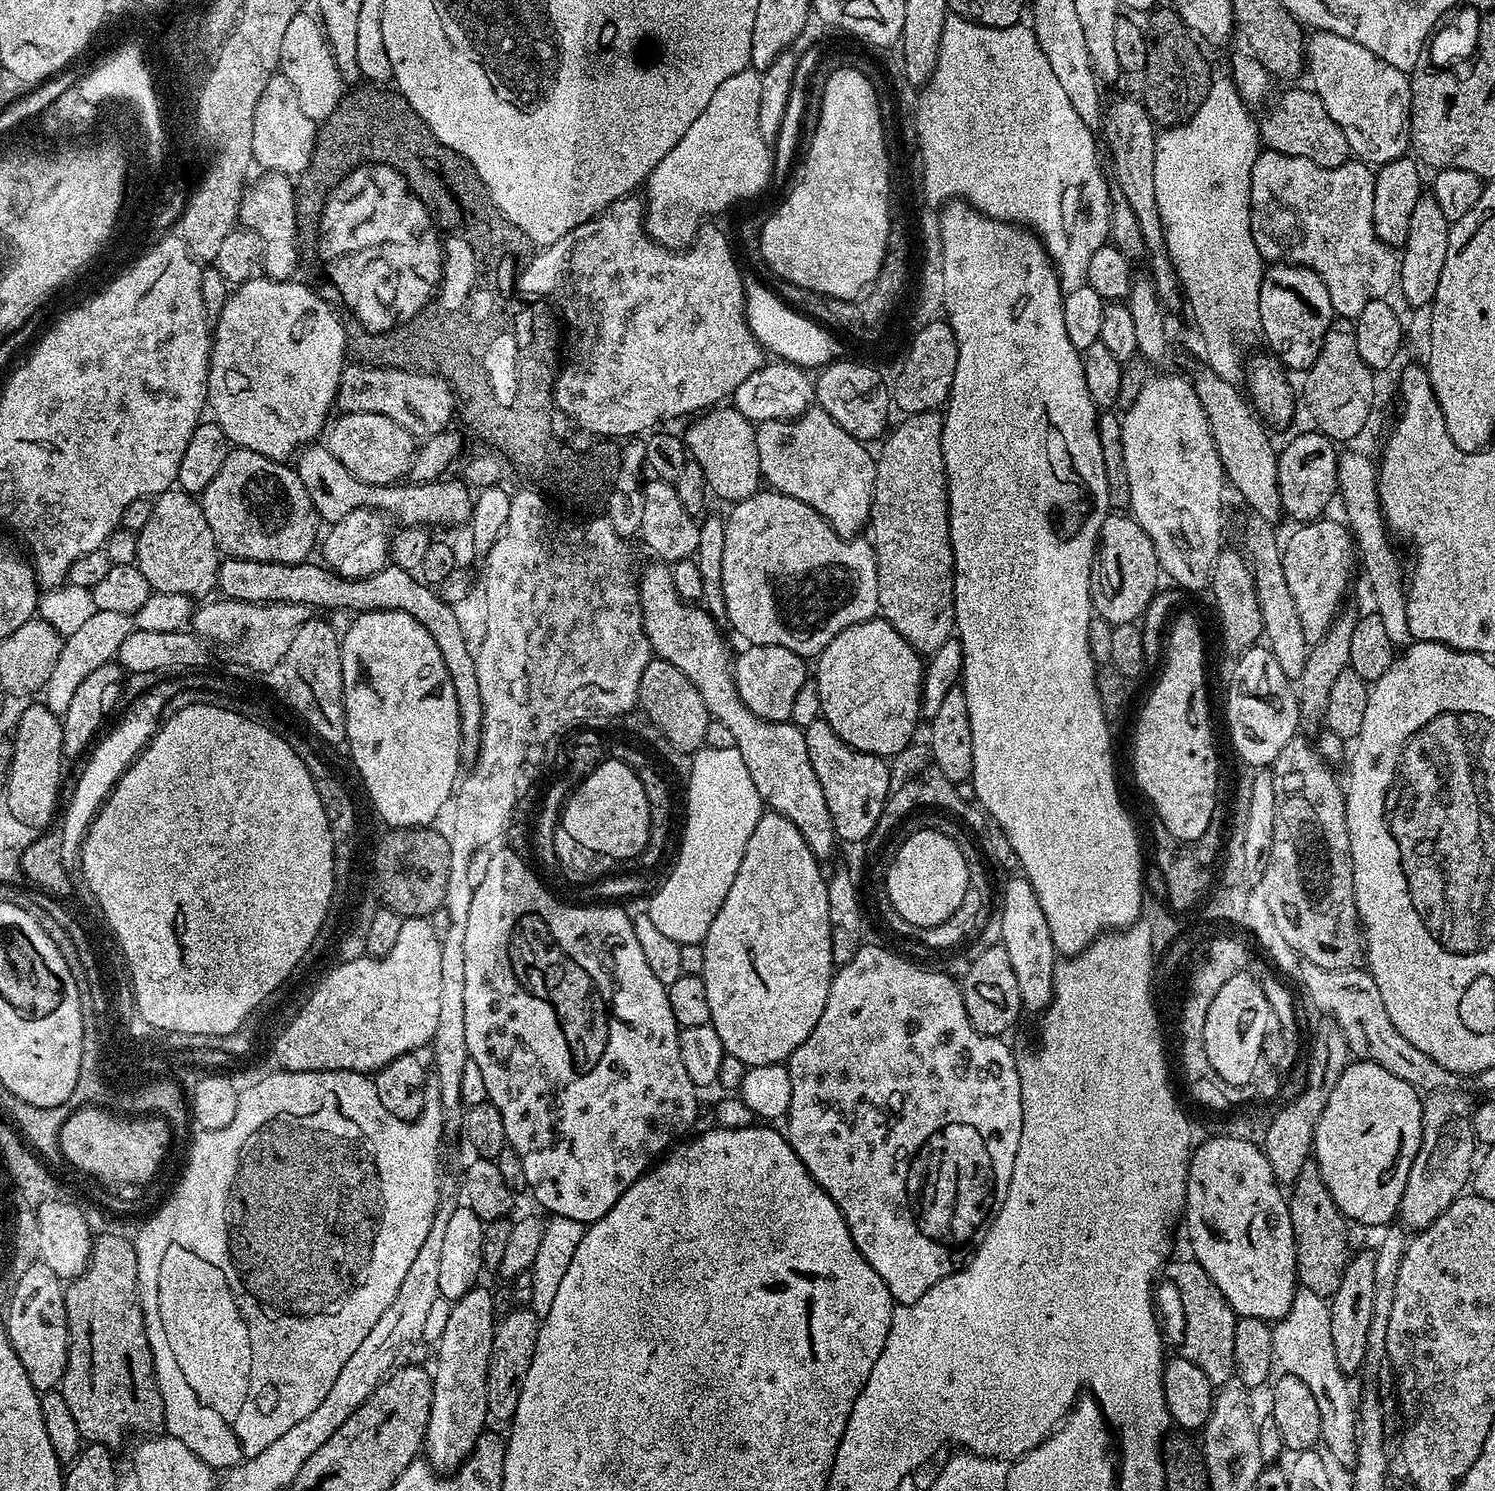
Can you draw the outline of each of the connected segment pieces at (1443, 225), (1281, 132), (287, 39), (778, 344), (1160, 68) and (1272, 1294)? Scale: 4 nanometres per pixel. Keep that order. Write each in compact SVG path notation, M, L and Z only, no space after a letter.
M1422 194L1418 202L1414 202L1414 211L1410 214L1410 234L1406 234L1406 242L1398 256L1398 292L1404 295L1408 304L1416 308L1427 309L1438 290L1438 278L1442 278L1442 262L1446 262L1446 245L1450 243L1450 222L1444 213L1443 203L1428 194Z
M1292 88L1274 100L1271 101L1272 109L1258 120L1260 139L1267 151L1313 160L1320 168L1342 166L1349 160L1346 135L1339 129L1338 123L1330 118L1314 91Z
M302 11L290 18L290 26L286 26L286 35L282 37L279 71L288 79L290 86L294 86L294 94L298 94L298 106L302 106L306 118L323 122L334 114L338 102L344 99L346 85L338 74L334 54L319 19L315 15L308 15L307 11Z
M751 276L744 279L744 317L747 318L747 326L751 333L754 334L757 341L759 341L762 348L767 353L772 353L777 359L784 361L785 363L793 364L796 367L801 367L805 370L813 370L812 368L827 367L829 364L838 360L842 355L842 346L838 342L827 327L822 328L808 317L804 316L805 313L798 311L791 305L787 305L779 297L779 295L772 289L768 290L762 283Z
M1171 6L1158 8L1149 11L1146 16L1148 53L1142 73L1142 103L1157 125L1175 126L1195 114L1198 106L1206 102L1206 94L1212 85L1214 73L1203 50L1199 48L1201 45L1197 37L1188 31L1176 9Z
M1213 1134L1209 1140L1195 1145L1188 1162L1188 1181L1184 1195L1182 1221L1188 1227L1188 1244L1196 1263L1210 1274L1210 1278L1222 1290L1228 1304L1237 1317L1253 1316L1267 1322L1284 1317L1298 1287L1296 1278L1296 1243L1292 1229L1292 1215L1288 1200L1276 1183L1274 1170L1264 1156L1260 1144L1229 1136Z

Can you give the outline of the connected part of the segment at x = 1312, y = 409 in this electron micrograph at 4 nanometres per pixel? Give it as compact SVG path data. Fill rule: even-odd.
M1336 318L1333 319L1330 330L1326 330L1326 338L1322 342L1322 350L1318 350L1318 358L1312 363L1312 367L1307 369L1306 375L1308 376L1304 380L1304 396L1302 392L1302 400L1308 403L1308 412L1312 415L1312 420L1317 429L1323 432L1329 440L1333 442L1341 442L1340 440L1348 440L1348 442L1355 441L1358 430L1362 430L1362 426L1366 426L1368 417L1373 415L1374 408L1372 408L1372 399L1376 396L1376 380L1374 377L1373 369L1366 366L1366 362L1362 362L1362 354L1358 354L1358 334L1356 333L1355 323L1348 318Z

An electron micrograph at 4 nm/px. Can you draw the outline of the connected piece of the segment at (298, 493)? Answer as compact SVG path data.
M233 447L226 454L226 462L222 462L222 470L214 474L214 482L204 488L199 501L204 507L206 522L210 522L214 542L225 557L250 558L254 562L302 564L311 557L308 555L314 552L322 532L320 516L316 513L314 502L310 502L310 494L306 494L306 486L302 486L302 478L295 467L262 454L254 454L254 450Z

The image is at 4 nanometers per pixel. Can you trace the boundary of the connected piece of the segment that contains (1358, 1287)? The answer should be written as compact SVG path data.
M1375 1251L1360 1252L1351 1257L1342 1274L1342 1283L1338 1285L1336 1293L1330 1297L1328 1313L1330 1314L1330 1338L1334 1341L1334 1358L1338 1358L1338 1366L1343 1370L1345 1377L1352 1375L1363 1366L1364 1360L1369 1359L1367 1352L1367 1335L1370 1333L1370 1318L1374 1316L1374 1266Z

